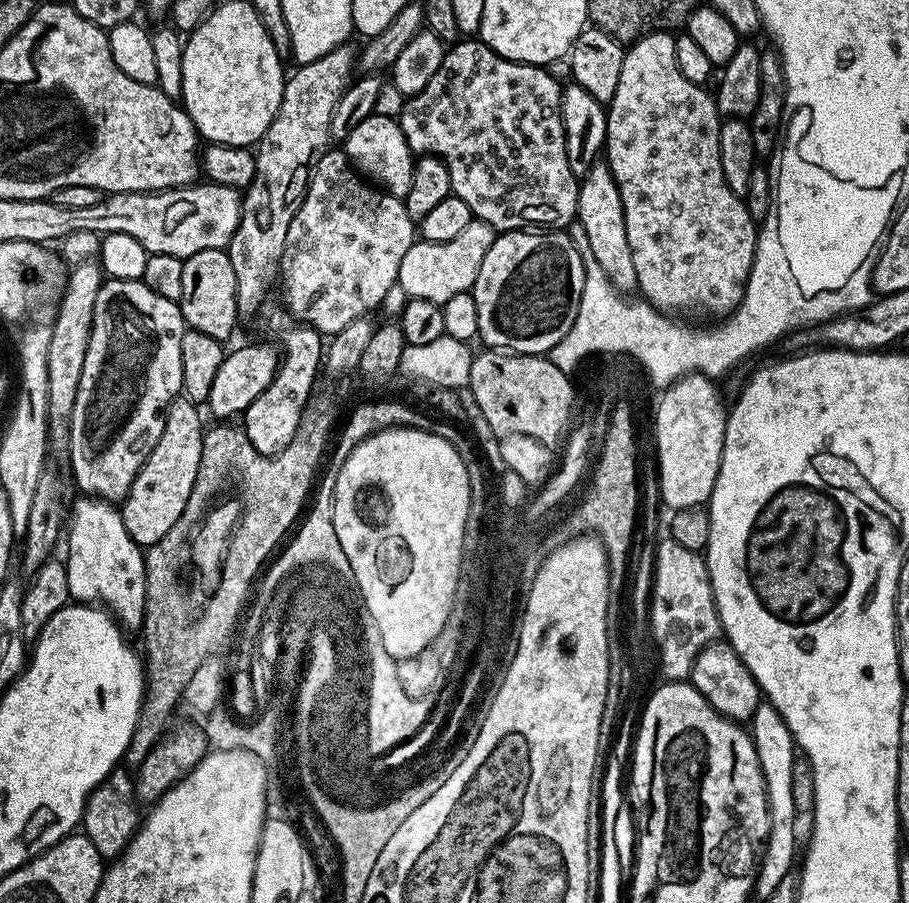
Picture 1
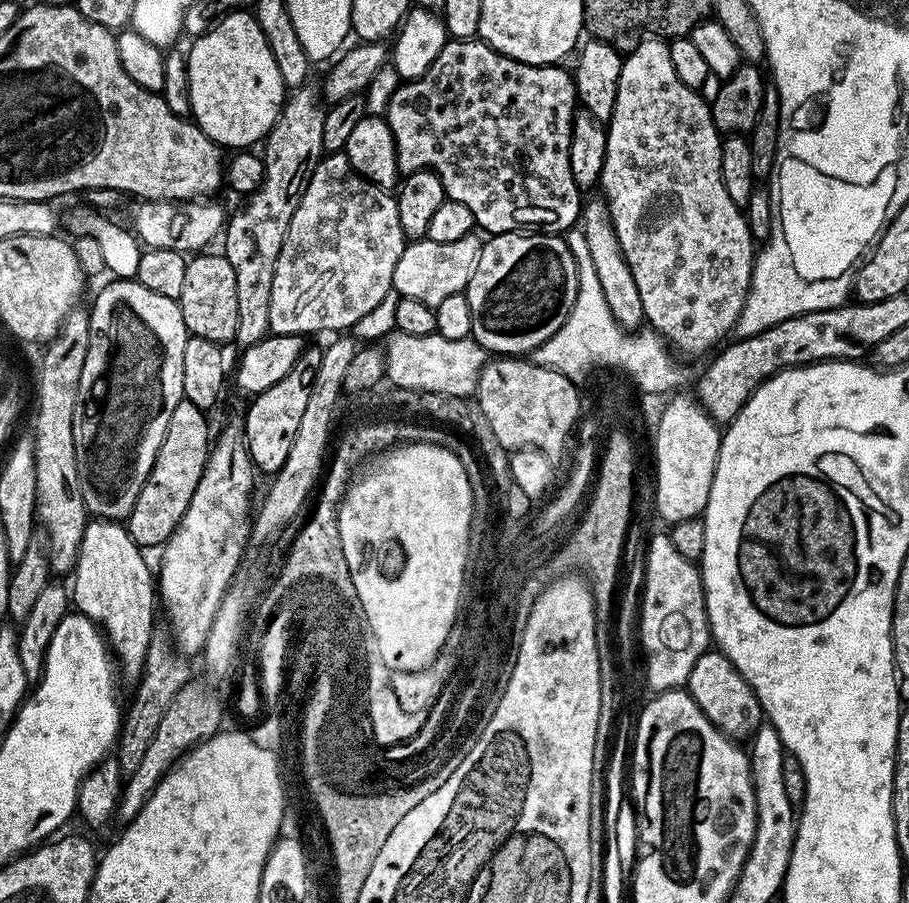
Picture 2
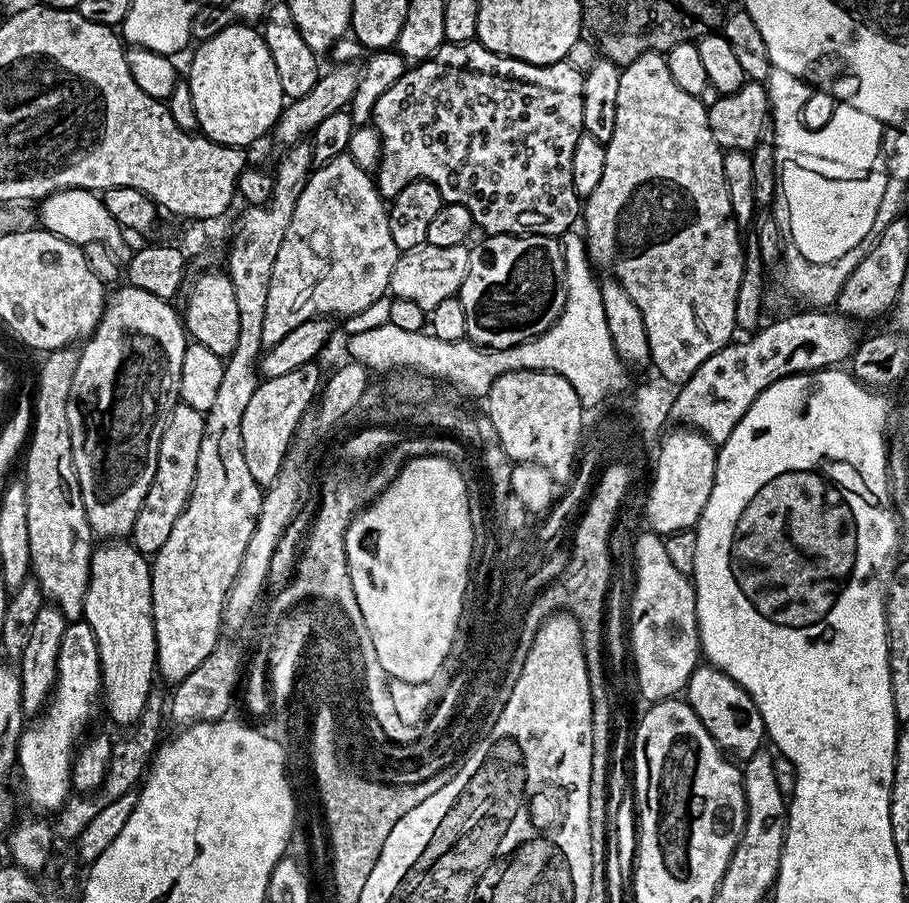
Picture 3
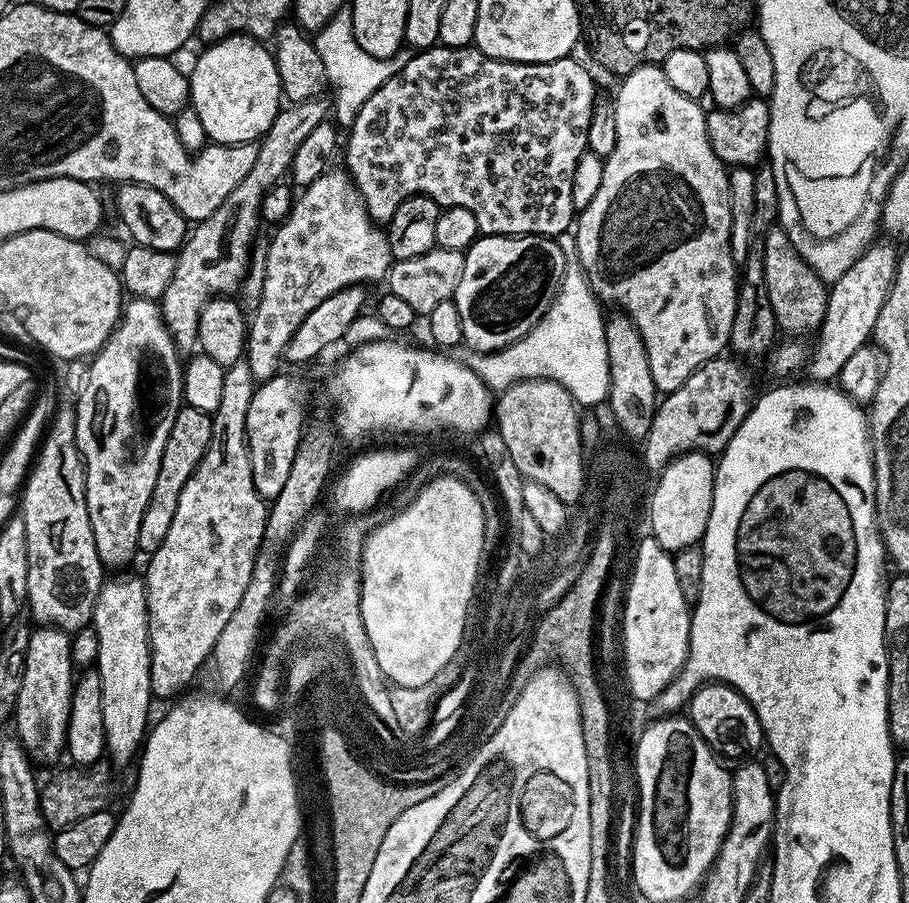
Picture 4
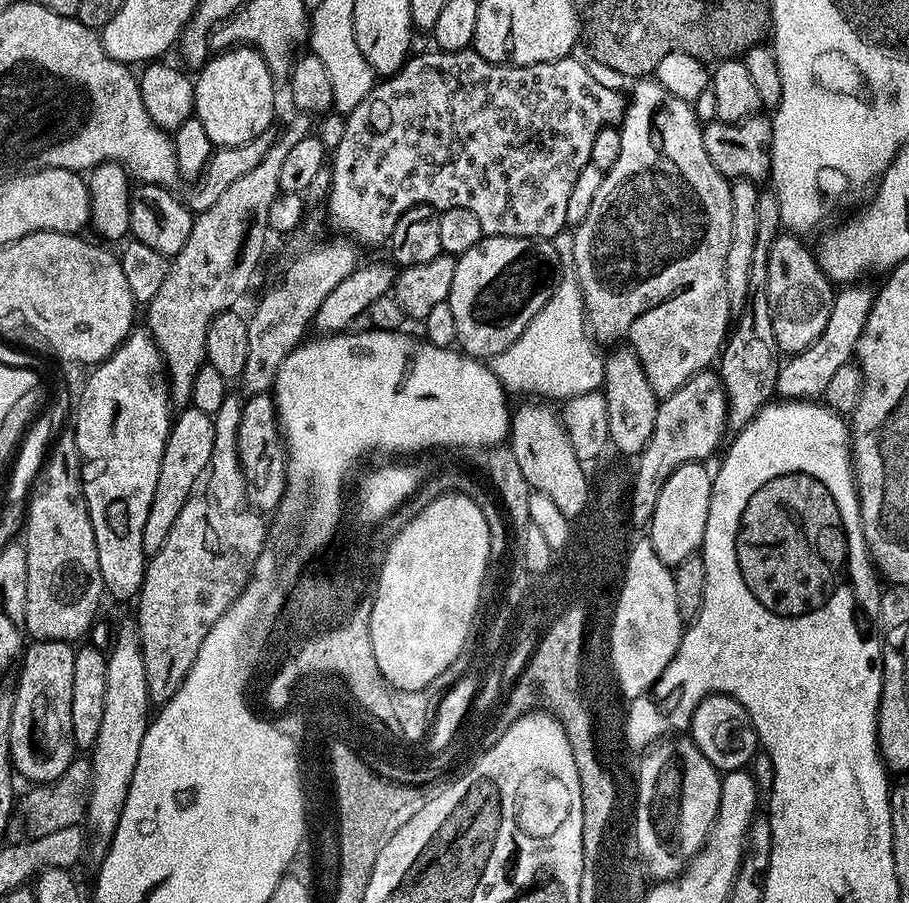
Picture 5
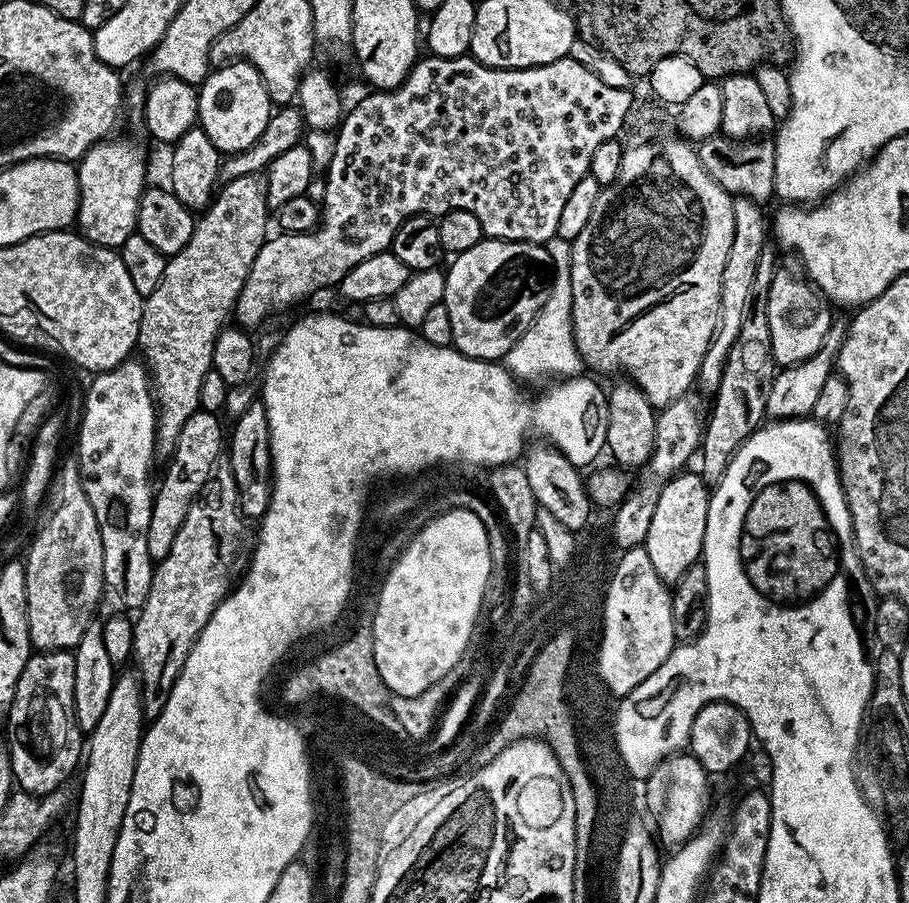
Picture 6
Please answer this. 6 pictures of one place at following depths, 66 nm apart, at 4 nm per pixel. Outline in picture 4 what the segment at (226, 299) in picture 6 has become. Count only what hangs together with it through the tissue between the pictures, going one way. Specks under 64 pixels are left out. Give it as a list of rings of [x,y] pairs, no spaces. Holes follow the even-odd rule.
[[[323,95],[297,104],[285,103],[259,141],[258,158],[254,158],[250,174],[246,174],[246,178],[242,178],[242,182],[230,190],[226,202],[222,202],[222,206],[218,206],[210,218],[199,221],[189,231],[184,247],[179,249],[176,256],[174,278],[170,278],[166,294],[162,294],[158,301],[160,317],[181,353],[192,354],[197,351],[200,342],[198,318],[209,300],[227,297],[235,288],[237,291],[243,285],[250,253],[257,243],[256,231],[262,225],[260,207],[264,193],[275,188],[289,175],[294,154],[298,154],[298,146],[302,146],[302,141],[310,138],[311,132],[325,123],[329,116],[330,104]]]

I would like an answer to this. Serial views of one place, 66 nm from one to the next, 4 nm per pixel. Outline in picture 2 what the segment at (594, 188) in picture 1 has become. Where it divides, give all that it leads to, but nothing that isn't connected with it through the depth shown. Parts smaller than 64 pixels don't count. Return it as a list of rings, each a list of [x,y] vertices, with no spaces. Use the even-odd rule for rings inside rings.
[[[596,198],[583,205],[582,227],[586,234],[586,246],[590,246],[590,258],[594,258],[594,274],[598,274],[598,286],[602,286],[602,294],[606,294],[606,306],[620,327],[625,330],[636,330],[645,323],[642,310],[642,294],[638,294],[638,286],[634,282],[634,274],[630,274],[630,266],[626,266],[626,258],[622,254],[622,246],[618,246],[618,238],[614,234],[614,226],[610,218],[607,204]]]

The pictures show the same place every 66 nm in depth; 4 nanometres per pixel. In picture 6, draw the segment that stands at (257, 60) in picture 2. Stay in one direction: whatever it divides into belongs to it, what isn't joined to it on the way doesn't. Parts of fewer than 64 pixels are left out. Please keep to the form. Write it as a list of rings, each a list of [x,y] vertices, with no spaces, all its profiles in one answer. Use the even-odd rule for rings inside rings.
[[[239,58],[209,71],[204,83],[199,85],[200,98],[199,127],[214,142],[221,154],[246,150],[266,130],[266,122],[273,114],[274,105],[268,97],[262,74],[253,64]]]

